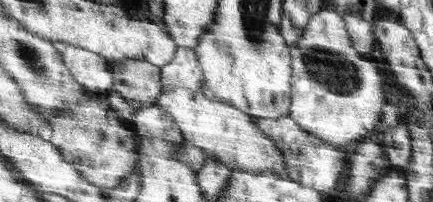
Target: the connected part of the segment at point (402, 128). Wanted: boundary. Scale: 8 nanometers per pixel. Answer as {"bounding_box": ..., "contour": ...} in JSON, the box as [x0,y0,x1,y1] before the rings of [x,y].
{"bounding_box":[382,123,414,168],"contour":[[[401,123],[386,132],[382,143],[387,148],[391,167],[409,168],[409,163],[413,159],[414,146],[408,123]]]}

